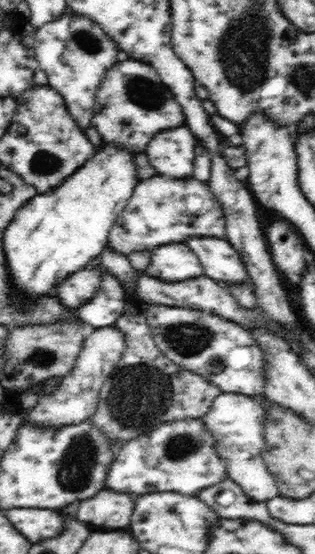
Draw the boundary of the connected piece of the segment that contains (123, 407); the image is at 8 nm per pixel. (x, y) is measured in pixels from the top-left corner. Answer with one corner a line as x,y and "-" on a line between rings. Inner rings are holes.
121,314
115,324
124,328
125,349
114,371
100,388
100,400
90,419
112,439
125,443
165,421
203,417
212,406
212,401
221,393
220,388
204,378
203,374
196,374
167,359
148,336
149,324
144,322
144,314
142,318
-
136,326
144,326
142,336
136,332

